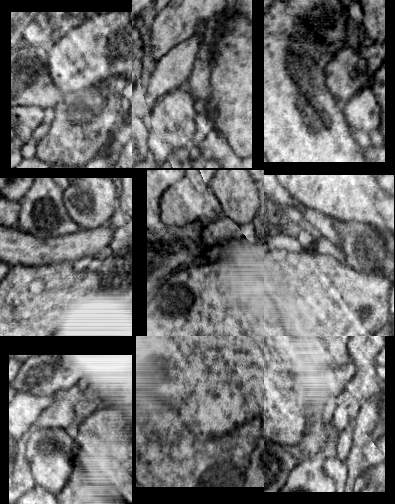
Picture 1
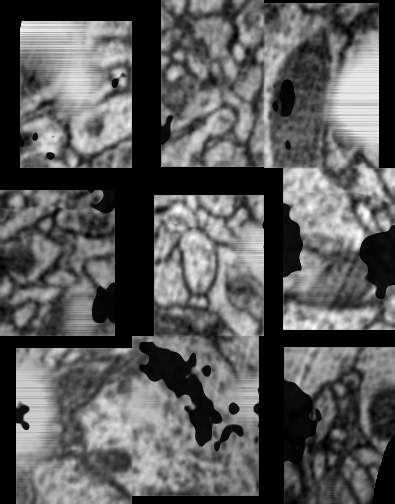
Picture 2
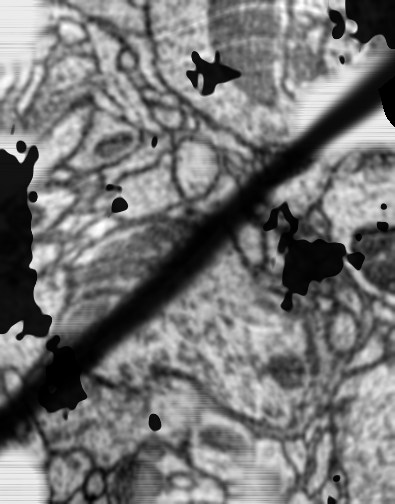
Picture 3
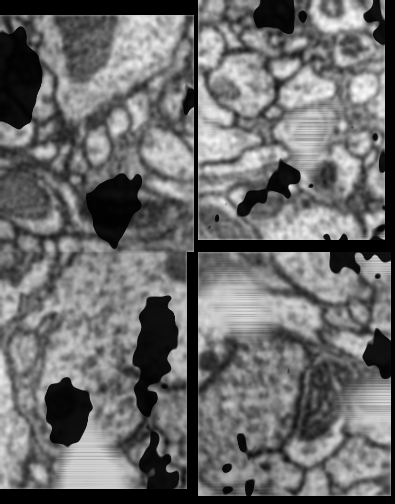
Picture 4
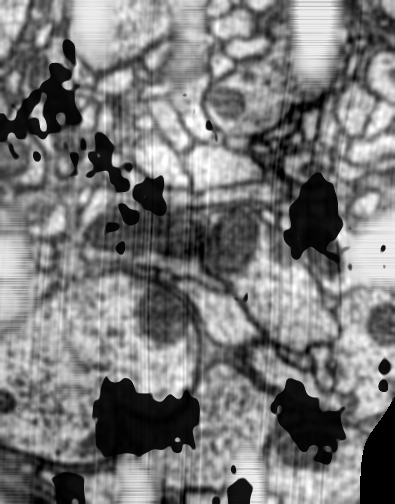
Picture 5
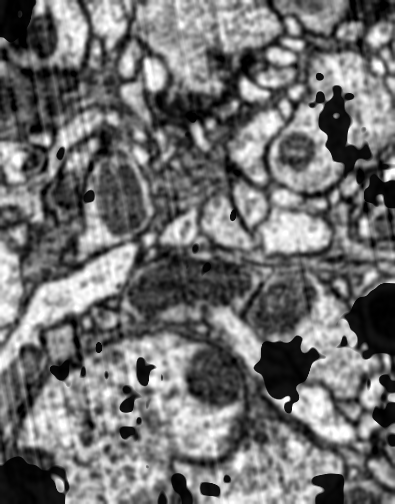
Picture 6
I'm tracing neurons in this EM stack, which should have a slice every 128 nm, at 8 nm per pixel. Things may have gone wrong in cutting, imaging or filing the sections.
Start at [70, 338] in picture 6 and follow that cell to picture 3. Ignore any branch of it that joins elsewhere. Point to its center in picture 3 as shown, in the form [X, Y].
[343, 332]

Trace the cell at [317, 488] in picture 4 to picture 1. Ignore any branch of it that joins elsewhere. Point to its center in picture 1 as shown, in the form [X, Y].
[79, 493]

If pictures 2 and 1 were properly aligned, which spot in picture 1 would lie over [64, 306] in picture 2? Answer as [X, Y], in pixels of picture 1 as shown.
[123, 238]

